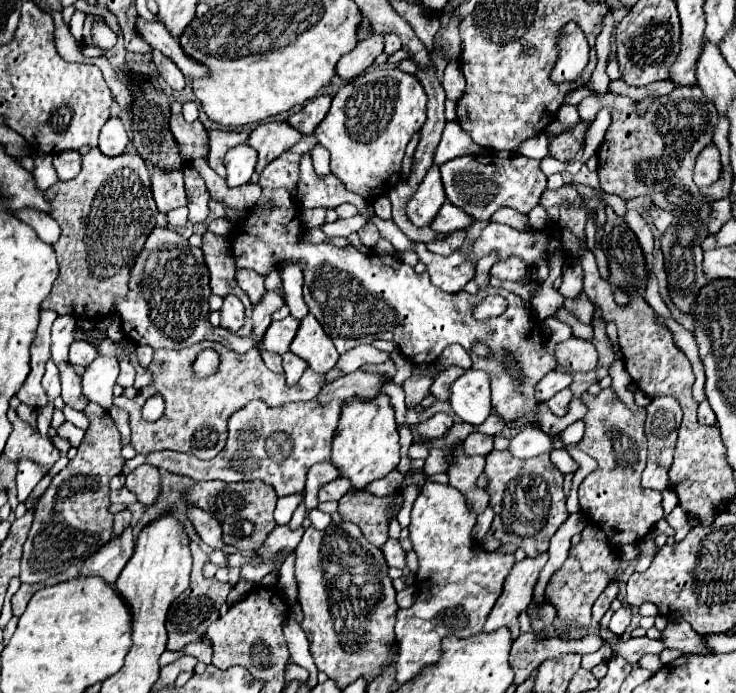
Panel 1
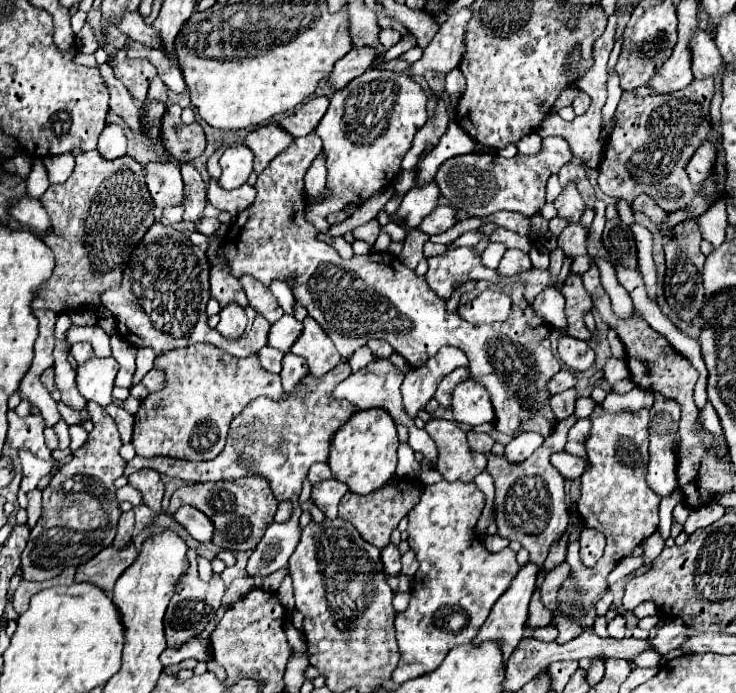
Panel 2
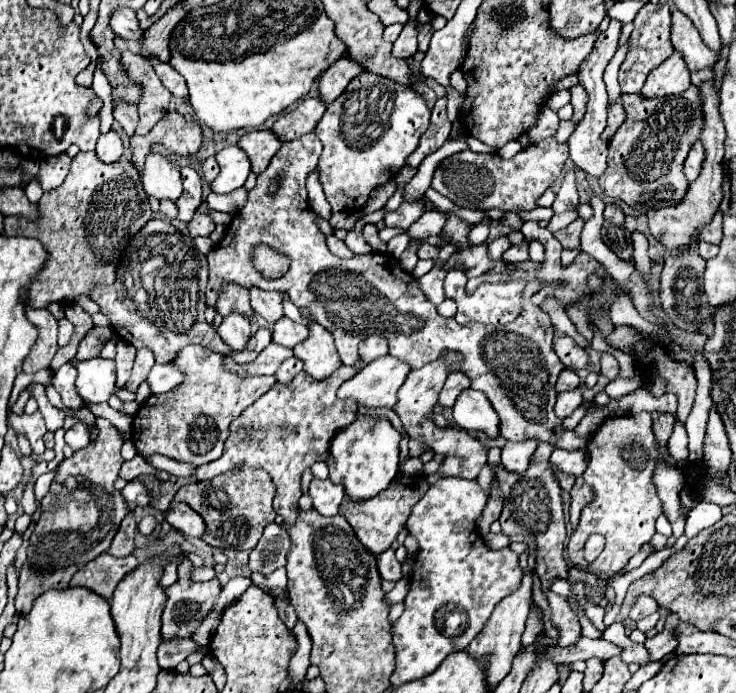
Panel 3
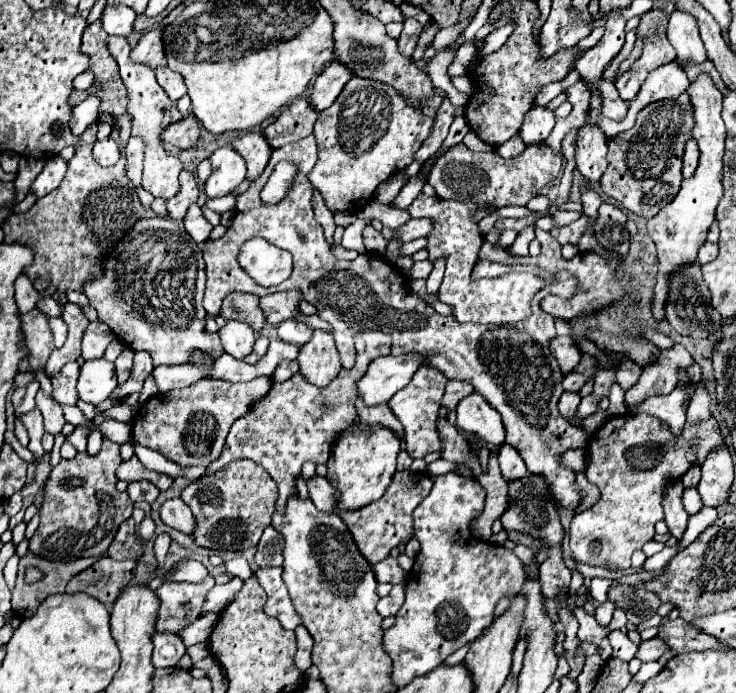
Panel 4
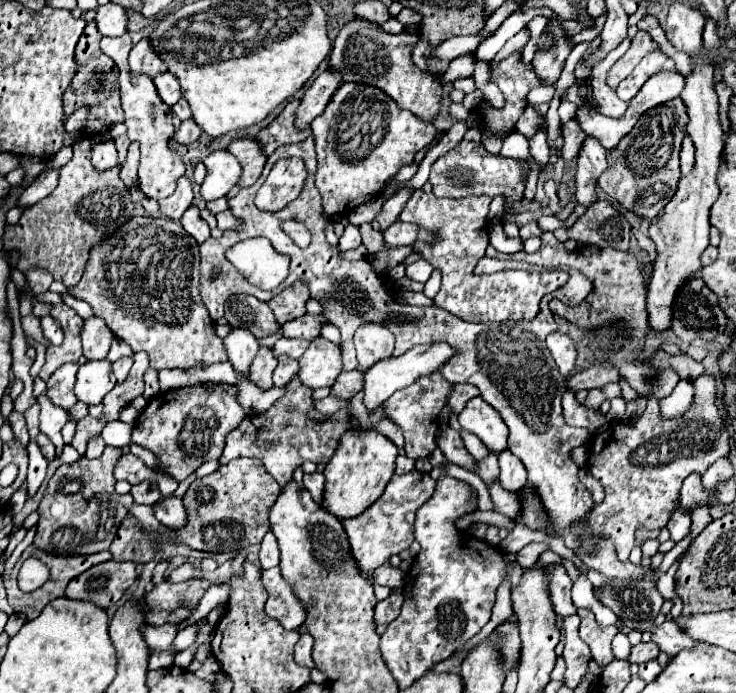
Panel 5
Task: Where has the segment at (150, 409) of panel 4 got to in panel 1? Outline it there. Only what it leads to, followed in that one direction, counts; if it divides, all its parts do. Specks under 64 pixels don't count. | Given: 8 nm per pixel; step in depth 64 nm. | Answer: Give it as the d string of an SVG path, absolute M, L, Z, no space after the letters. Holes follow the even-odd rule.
M198 342L184 350L156 350L154 360L150 366L154 374L154 382L148 388L142 388L134 400L128 398L114 398L114 404L130 412L130 428L132 428L132 446L140 454L150 454L156 450L174 450L192 454L200 460L212 460L226 444L228 436L228 420L234 412L244 408L250 400L260 398L266 400L270 406L280 406L296 400L316 398L320 392L320 382L324 376L316 374L314 370L306 370L304 376L296 386L286 386L282 374L274 374L268 370L260 358L260 352L254 348L246 354L236 354L218 342ZM206 348L212 348L220 356L220 364L216 374L206 378L196 378L192 364L198 354ZM190 384L190 390L188 390ZM160 394L166 402L166 410L162 418L156 422L148 422L142 418L144 402Z

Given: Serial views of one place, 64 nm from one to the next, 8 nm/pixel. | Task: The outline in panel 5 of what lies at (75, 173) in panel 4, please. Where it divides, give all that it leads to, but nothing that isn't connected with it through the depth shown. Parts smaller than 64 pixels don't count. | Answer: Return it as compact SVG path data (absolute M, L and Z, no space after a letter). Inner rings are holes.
M86 138L76 140L72 148L74 156L60 168L56 190L36 206L28 208L16 226L6 226L2 236L2 250L16 250L20 254L16 262L10 262L14 268L44 268L64 286L74 286L82 278L90 246L96 244L98 238L108 238L108 234L116 232L124 222L128 222L128 218L134 216L134 202L118 176L120 170L112 168L104 174L96 172L90 162L90 140Z

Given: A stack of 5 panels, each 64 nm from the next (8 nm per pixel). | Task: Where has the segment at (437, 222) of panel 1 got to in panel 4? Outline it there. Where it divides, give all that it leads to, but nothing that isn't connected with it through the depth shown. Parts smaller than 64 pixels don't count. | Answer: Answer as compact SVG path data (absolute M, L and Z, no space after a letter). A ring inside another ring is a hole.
M424 218L408 220L404 226L400 226L400 228L394 230L394 238L400 240L400 242L410 242L410 240L428 236L430 230L432 230L432 222L428 222L428 220L424 220Z

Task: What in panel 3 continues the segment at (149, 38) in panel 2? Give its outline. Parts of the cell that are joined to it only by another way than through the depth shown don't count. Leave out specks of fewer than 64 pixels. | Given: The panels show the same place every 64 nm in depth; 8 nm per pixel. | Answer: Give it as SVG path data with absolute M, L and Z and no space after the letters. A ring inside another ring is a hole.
M130 8L114 10L112 16L110 16L110 28L116 36L122 36L126 40L140 40L142 34L144 34L138 26L136 12L130 10Z

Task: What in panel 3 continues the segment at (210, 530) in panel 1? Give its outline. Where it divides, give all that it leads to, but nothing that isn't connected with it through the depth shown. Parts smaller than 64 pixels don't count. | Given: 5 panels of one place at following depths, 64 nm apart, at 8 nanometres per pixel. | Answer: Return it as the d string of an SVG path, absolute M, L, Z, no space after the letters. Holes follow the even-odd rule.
M170 502L164 518L168 524L172 524L176 530L180 530L186 536L200 538L204 534L202 518L184 502Z

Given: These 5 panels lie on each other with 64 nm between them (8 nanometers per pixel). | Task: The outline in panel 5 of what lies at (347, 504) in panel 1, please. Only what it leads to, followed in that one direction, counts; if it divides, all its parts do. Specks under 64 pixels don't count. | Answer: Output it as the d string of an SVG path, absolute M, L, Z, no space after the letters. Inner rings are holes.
M414 470L402 476L394 474L382 498L378 498L364 514L360 514L360 518L350 518L342 522L348 534L352 558L356 560L358 570L362 574L374 572L378 566L388 562L390 556L410 548L410 544L414 542L414 516L418 508L434 494L434 490L436 490L436 480L432 480L424 472Z

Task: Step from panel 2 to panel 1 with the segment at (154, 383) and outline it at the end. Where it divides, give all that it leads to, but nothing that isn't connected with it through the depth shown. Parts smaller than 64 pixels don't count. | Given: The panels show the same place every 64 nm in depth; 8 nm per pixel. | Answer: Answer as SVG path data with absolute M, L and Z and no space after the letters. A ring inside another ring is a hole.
M132 354L132 364L136 368L136 388L142 388L142 386L148 386L152 382L152 372L150 370L144 370L138 362L136 362L136 354Z

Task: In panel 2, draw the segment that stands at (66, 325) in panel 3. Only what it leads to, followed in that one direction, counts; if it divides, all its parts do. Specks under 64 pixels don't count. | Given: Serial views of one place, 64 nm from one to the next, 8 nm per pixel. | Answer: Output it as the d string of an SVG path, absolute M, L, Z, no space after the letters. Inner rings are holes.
M71 325L66 340L70 345L77 342L91 343L96 357L112 356L110 337L98 325L85 327Z

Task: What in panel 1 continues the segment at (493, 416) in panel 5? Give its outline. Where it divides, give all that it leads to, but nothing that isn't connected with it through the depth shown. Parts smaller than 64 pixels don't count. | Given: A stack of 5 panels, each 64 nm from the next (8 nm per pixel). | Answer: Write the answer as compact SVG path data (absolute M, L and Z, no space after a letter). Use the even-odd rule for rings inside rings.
M466 370L452 384L450 404L456 416L468 424L482 424L490 412L490 390L488 390L488 376L482 370Z

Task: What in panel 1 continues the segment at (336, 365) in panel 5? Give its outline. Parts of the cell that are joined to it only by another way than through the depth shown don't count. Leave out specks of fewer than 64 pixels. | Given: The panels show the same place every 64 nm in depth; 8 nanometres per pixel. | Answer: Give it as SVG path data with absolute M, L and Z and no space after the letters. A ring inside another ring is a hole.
M310 314L302 318L300 330L290 346L290 352L304 358L308 366L318 374L326 374L328 370L332 370L340 358L328 334L324 334L322 326Z

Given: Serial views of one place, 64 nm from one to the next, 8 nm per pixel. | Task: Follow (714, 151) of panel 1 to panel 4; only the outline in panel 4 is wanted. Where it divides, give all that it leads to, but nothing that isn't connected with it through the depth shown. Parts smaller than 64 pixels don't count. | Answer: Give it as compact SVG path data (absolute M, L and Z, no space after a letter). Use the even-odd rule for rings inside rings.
M688 140L686 146L684 146L684 156L682 156L682 162L684 162L682 174L684 174L684 178L690 178L694 174L696 162L698 162L698 154L700 152L698 152L698 146L696 146L696 140Z

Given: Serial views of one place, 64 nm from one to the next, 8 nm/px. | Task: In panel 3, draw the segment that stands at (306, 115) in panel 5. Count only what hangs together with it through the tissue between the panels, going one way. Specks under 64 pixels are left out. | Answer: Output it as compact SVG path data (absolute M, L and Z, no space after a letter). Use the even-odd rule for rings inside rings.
M344 56L340 60L336 60L322 76L318 82L318 90L320 90L320 100L328 106L332 104L342 90L348 86L348 82L358 76L362 70L360 66L356 66L356 62L348 62Z

